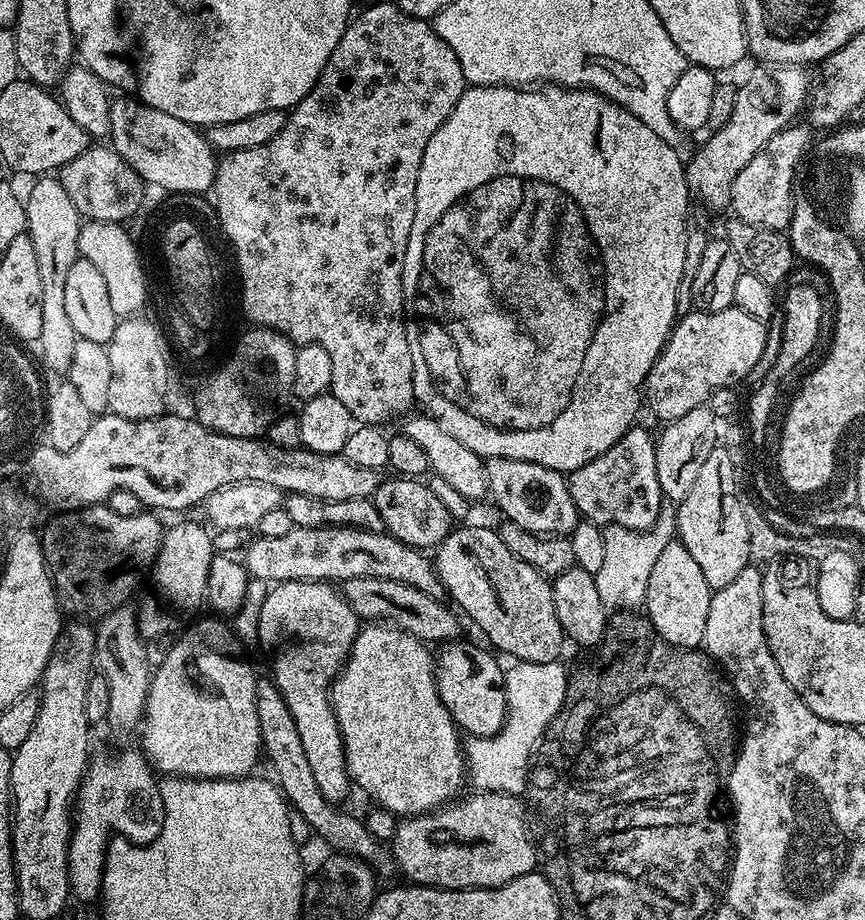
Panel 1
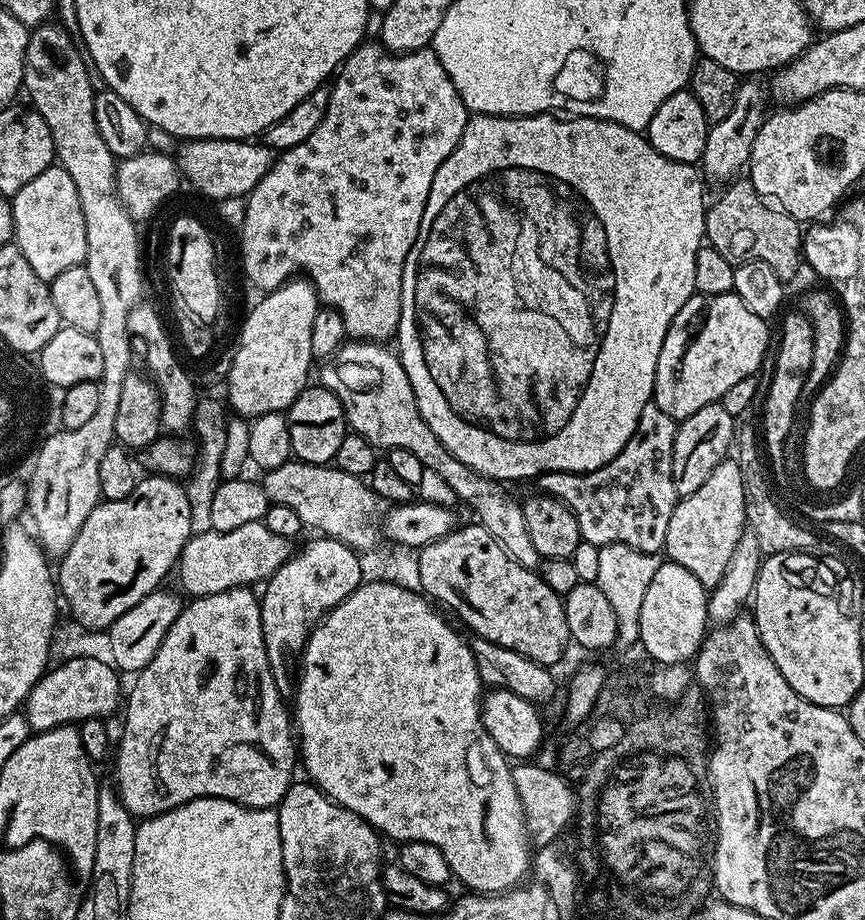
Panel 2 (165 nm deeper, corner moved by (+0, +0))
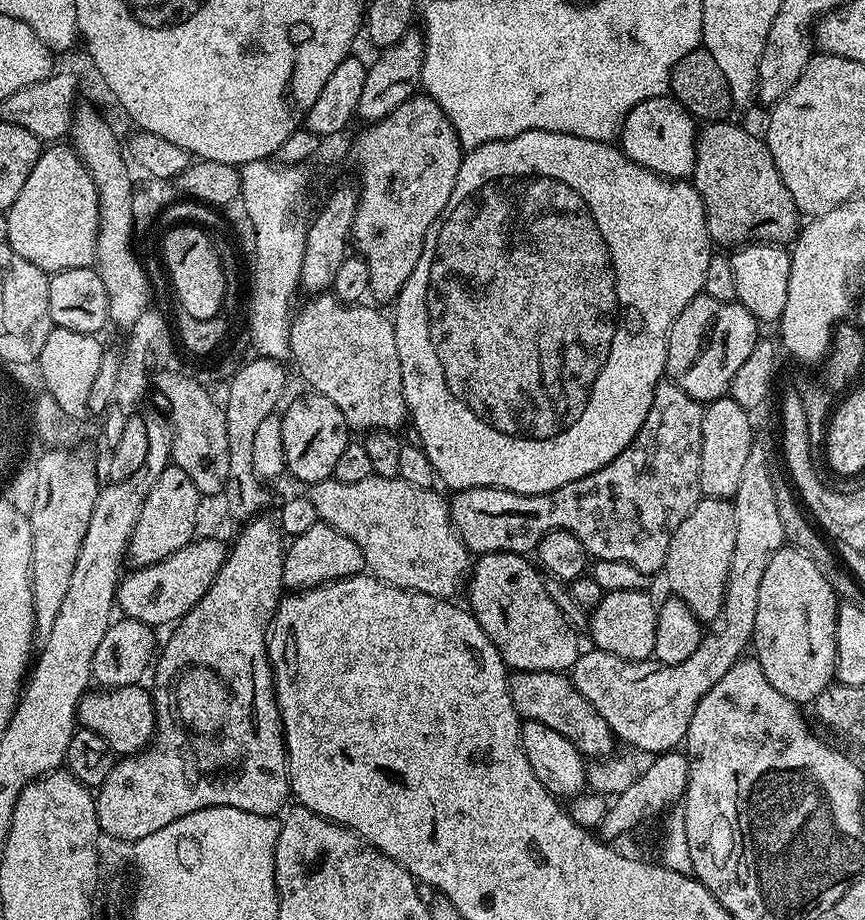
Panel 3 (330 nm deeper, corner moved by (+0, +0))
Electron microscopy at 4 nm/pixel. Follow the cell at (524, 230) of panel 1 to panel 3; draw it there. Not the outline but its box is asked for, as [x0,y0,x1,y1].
[394,130,714,496]

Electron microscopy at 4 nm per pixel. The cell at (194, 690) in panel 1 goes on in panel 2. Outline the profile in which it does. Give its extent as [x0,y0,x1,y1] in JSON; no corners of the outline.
[114,587,298,818]

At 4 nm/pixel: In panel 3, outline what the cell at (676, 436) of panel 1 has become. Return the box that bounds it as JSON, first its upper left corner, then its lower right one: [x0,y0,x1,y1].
[700,395,754,500]

